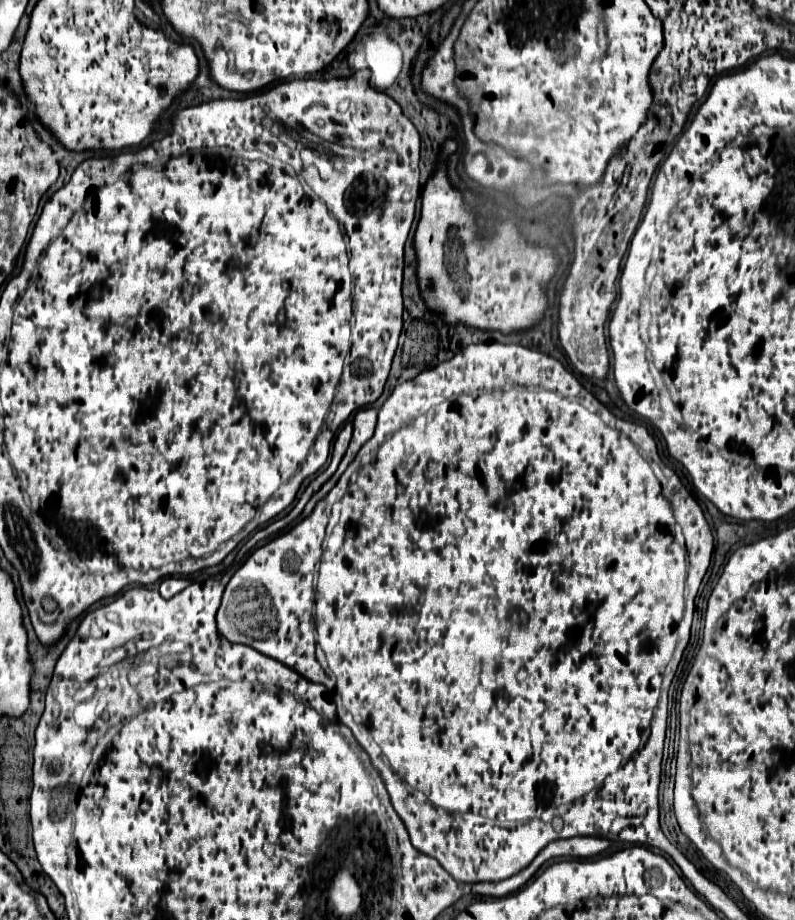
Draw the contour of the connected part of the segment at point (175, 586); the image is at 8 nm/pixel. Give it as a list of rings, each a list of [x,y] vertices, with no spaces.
[[[166,577],[160,581],[160,595],[170,599],[170,597],[174,597],[174,593],[184,591],[188,585],[190,585],[190,581],[186,581],[182,577]]]

